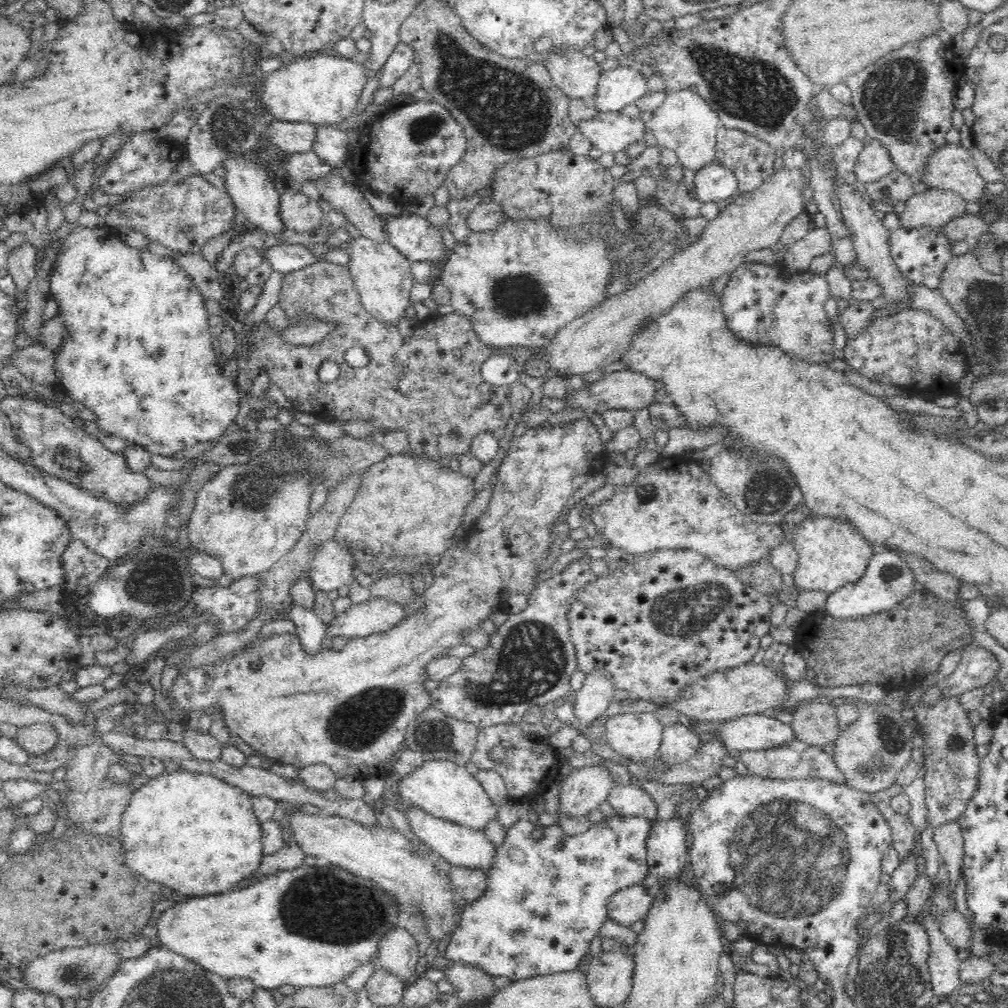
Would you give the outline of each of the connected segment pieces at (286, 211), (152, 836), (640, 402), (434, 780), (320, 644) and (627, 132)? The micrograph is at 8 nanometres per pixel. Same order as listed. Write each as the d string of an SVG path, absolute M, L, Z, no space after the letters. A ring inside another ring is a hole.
M282 189L282 221L288 229L297 232L310 232L320 226L325 217L318 201L310 200L298 190Z
M181 769L172 772L165 771L164 774L151 777L151 780L148 780L146 784L133 791L128 800L128 806L122 812L119 840L121 841L121 850L123 851L126 865L149 881L156 880L160 884L166 884L168 888L178 890L178 894L183 898L202 897L208 894L215 895L243 885L244 880L256 872L258 866L260 866L260 860L265 855L263 853L262 827L252 810L251 797L251 795L244 793L238 787L230 786L223 780L202 772Z
M624 369L619 372L606 373L603 379L589 383L587 389L575 390L569 397L566 394L564 399L570 407L574 409L579 407L586 414L593 412L602 415L603 412L610 408L639 411L640 409L648 408L656 400L656 392L660 387L656 383L655 379L650 378L648 375Z
M424 761L408 778L398 781L397 792L403 800L411 800L432 816L479 831L486 830L501 809L491 801L479 779L466 771L466 766L452 761Z
M294 605L291 608L289 619L296 625L296 636L301 646L310 657L322 653L324 650L324 636L327 634L327 626L316 616L312 609Z
M600 111L598 118L580 124L579 131L590 141L594 148L616 155L625 152L634 142L644 142L649 124L632 119L620 111Z

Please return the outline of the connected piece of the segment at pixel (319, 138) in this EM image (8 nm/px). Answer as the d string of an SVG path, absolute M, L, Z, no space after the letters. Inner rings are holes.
M320 127L316 133L316 146L313 152L330 166L340 166L351 151L345 131L336 127Z

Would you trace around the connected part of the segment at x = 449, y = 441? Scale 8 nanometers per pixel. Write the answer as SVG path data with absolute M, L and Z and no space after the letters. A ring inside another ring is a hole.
M325 259L285 274L278 304L285 310L290 325L295 325L293 319L298 310L306 310L318 321L333 323L335 329L314 345L296 346L280 338L280 331L269 330L266 321L252 328L250 334L242 339L242 343L247 342L253 346L249 359L242 358L239 353L233 357L235 361L233 378L242 394L249 390L254 377L262 368L268 374L269 382L276 384L278 389L282 390L294 410L313 413L323 418L365 420L382 432L401 428L407 432L411 446L410 453L435 459L467 453L476 434L484 431L503 432L508 424L514 409L511 403L511 387L494 386L486 382L482 376L482 366L492 355L510 352L510 349L512 349L511 356L520 360L522 352L530 352L530 348L510 347L501 350L499 347L490 346L479 339L470 319L458 312L447 315L431 313L428 318L416 324L411 338L405 341L397 327L380 322L363 307L349 265L336 264ZM360 345L370 352L369 363L362 368L354 369L348 366L344 354L346 350L352 350L353 346ZM328 360L337 363L341 370L339 377L331 383L325 383L318 377L318 370Z

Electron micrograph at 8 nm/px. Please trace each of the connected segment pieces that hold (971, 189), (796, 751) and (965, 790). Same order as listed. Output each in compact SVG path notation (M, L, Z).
M947 144L936 150L924 179L931 188L954 190L962 198L974 202L986 192L986 180L980 176L976 160L960 145Z
M800 739L779 747L766 750L747 750L740 752L740 761L750 774L772 779L828 778L832 782L844 783L844 775L834 762L833 755L824 753L823 749L812 746Z
M959 698L940 700L932 708L921 708L916 704L912 709L918 732L924 737L925 757L925 803L927 820L934 826L957 820L966 810L968 800L977 788L977 771L981 757L976 753L973 727L967 711L961 708Z

